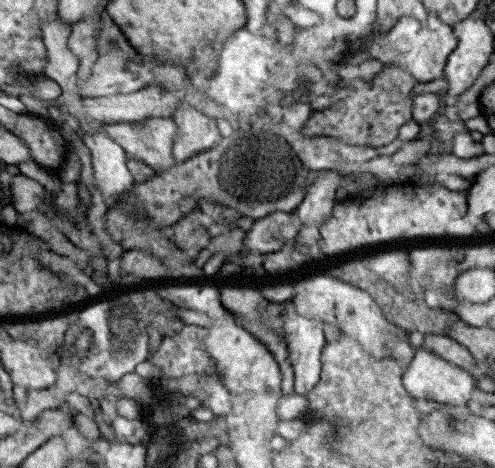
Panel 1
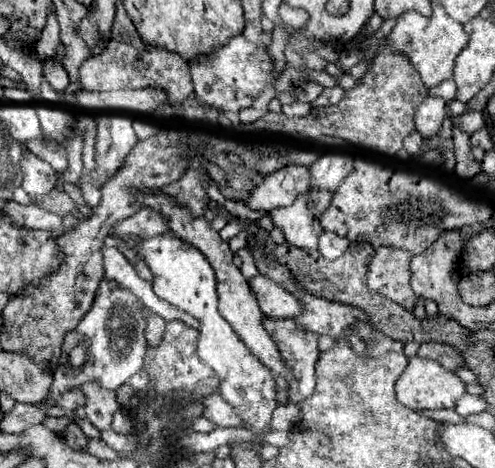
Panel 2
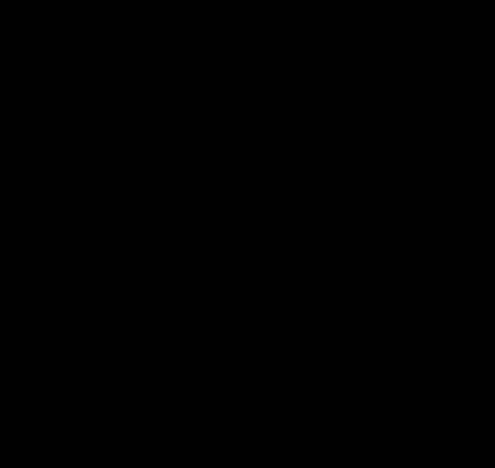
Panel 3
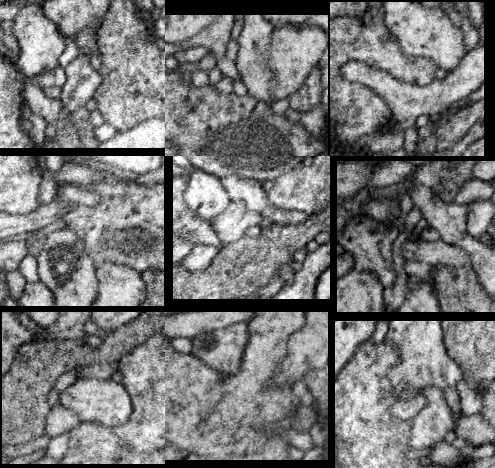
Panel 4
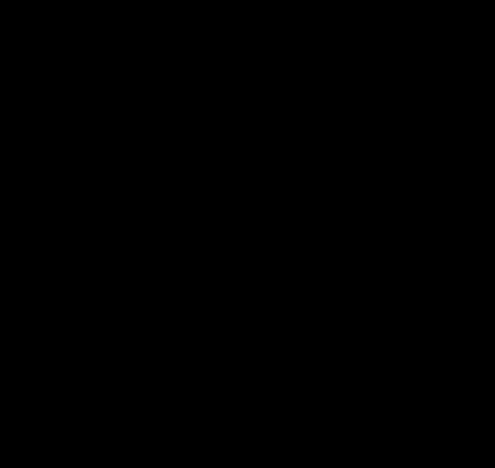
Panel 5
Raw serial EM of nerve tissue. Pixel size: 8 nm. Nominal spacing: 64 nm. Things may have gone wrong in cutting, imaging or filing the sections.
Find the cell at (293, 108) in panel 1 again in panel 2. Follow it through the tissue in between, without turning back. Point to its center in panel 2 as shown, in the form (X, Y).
(297, 109)

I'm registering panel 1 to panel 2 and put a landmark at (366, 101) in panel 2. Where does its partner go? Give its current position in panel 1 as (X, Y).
(365, 98)

